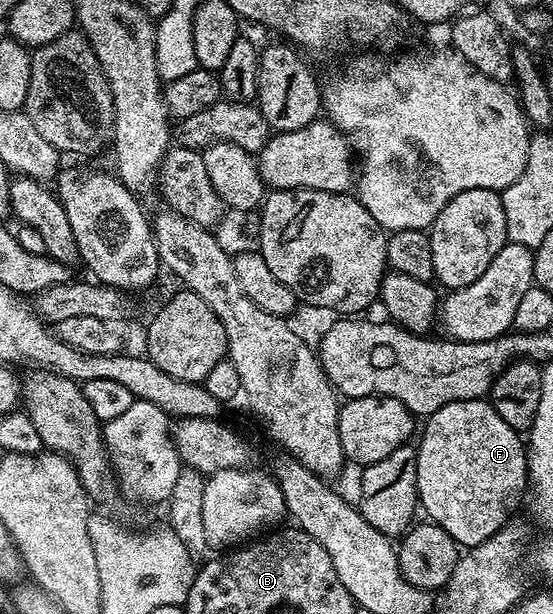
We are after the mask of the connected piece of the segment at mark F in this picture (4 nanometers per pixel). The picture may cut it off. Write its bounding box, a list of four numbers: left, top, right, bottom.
[416,399,530,547]

